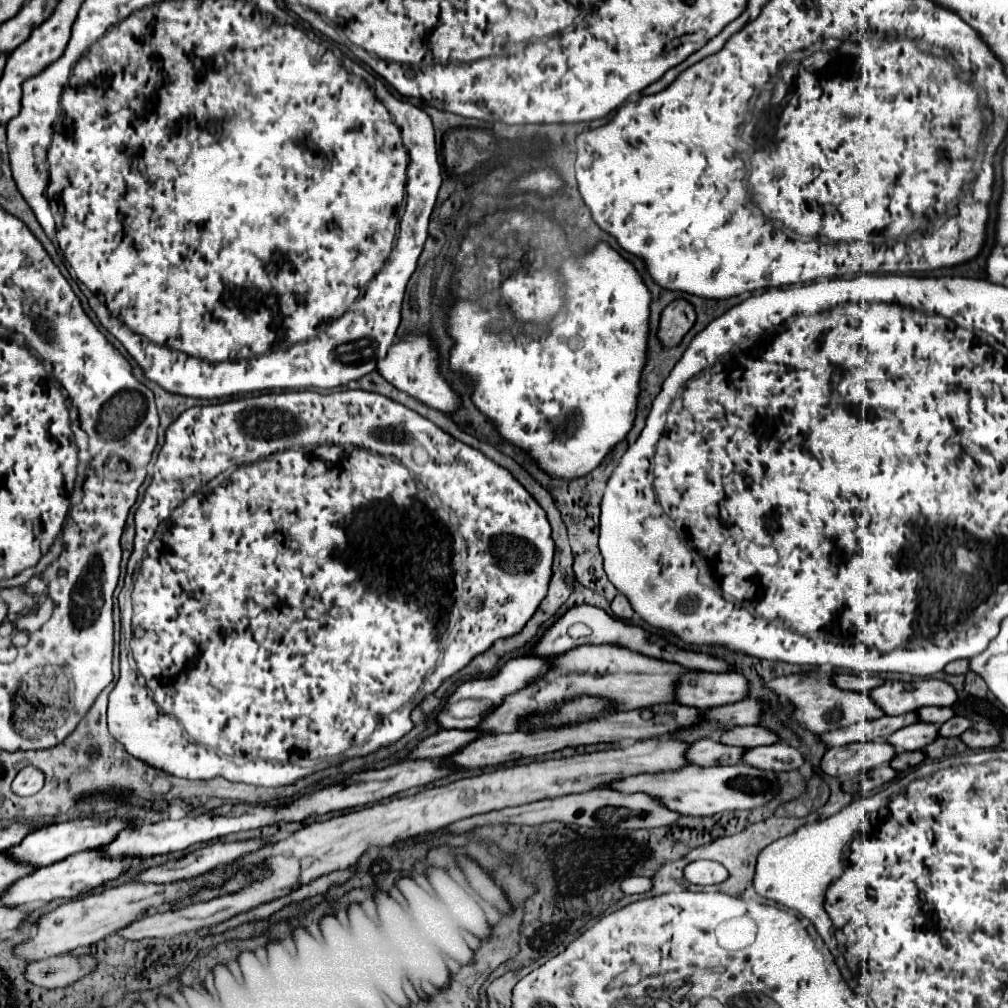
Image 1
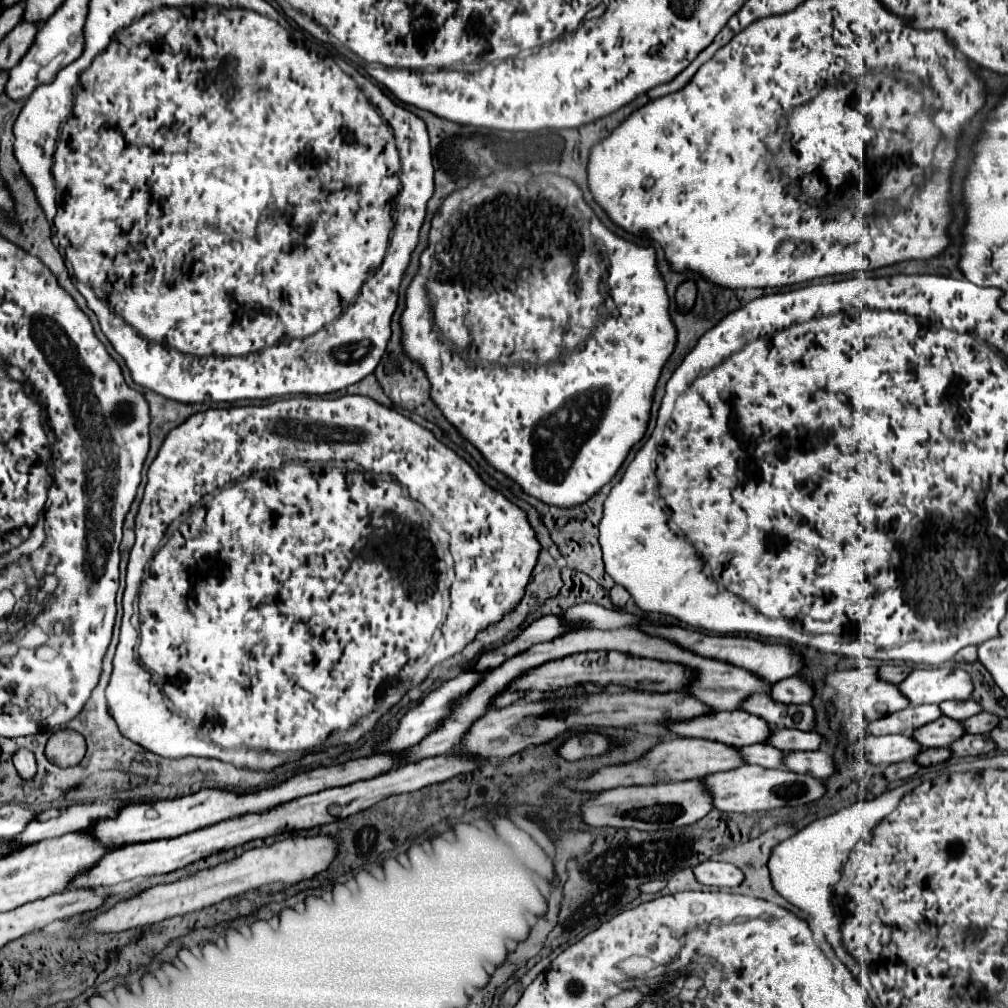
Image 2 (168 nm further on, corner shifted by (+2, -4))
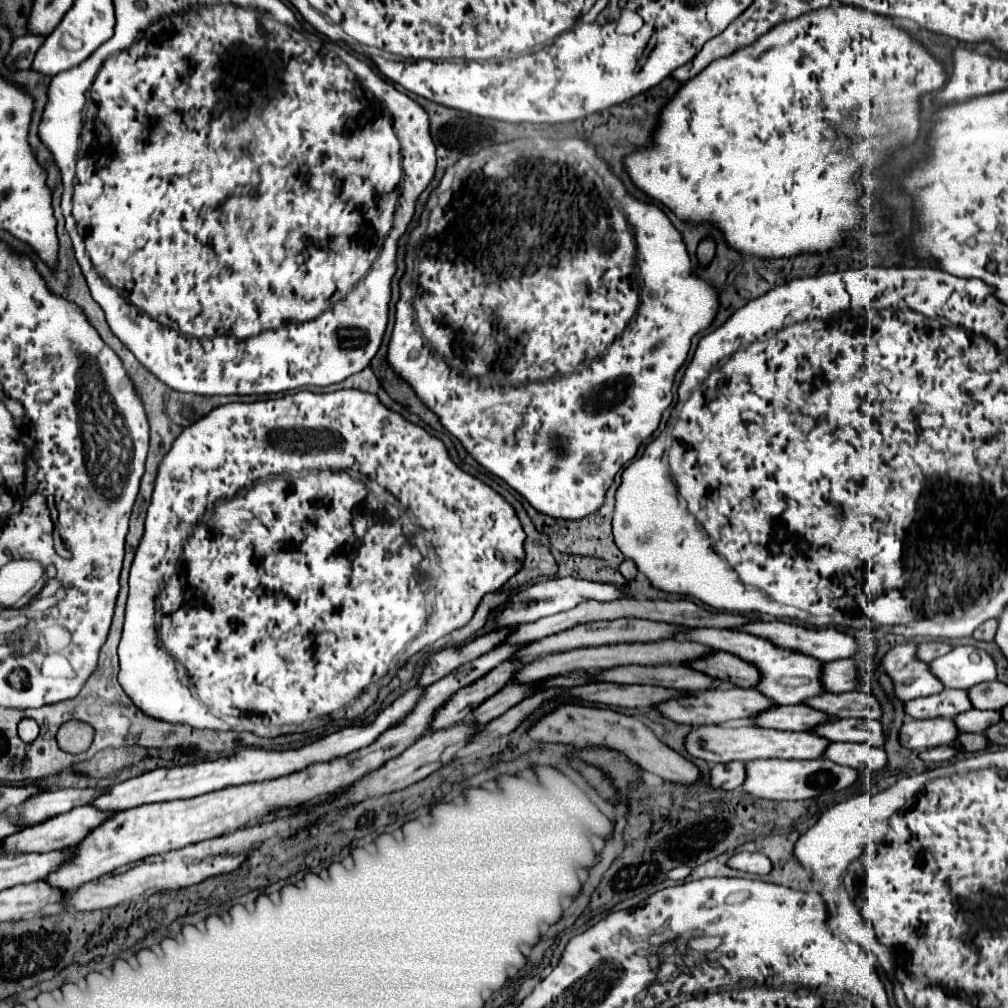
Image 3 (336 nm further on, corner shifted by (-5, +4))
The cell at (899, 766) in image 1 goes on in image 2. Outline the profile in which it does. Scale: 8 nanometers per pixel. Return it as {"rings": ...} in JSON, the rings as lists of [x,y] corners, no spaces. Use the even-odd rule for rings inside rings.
{"rings":[[[922,749],[914,761],[920,765],[920,767],[928,767],[928,765],[934,765],[934,763],[942,763],[950,757],[950,749]]]}

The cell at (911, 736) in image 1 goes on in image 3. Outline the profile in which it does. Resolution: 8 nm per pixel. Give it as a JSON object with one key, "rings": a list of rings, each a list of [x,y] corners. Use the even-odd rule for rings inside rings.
{"rings":[[[971,709],[965,711],[961,715],[955,717],[955,723],[959,727],[959,731],[963,733],[983,733],[985,729],[989,729],[991,725],[999,723],[1003,717],[999,711],[979,711],[979,709]]]}

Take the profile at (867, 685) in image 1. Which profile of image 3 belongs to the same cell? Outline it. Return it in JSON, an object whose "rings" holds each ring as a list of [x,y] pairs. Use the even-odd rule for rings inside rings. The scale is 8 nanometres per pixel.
{"rings":[[[925,641],[925,643],[919,645],[919,657],[923,661],[929,661],[931,663],[933,659],[949,653],[951,649],[953,649],[953,645],[947,643],[947,641]]]}

